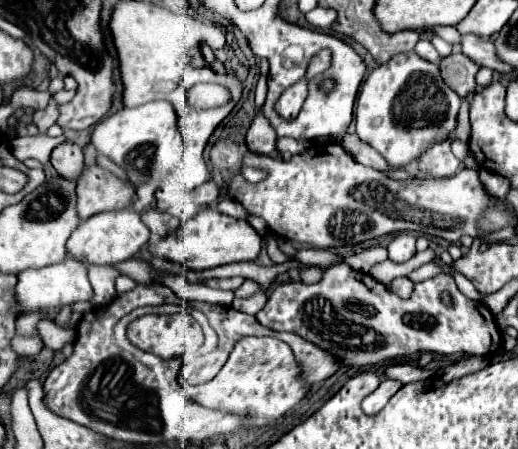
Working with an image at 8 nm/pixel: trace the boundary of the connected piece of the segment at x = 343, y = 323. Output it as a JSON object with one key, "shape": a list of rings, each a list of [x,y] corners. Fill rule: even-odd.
{"shape":[[[346,264],[328,268],[322,274],[322,280],[314,284],[278,284],[256,318],[266,328],[294,332],[324,350],[330,350],[344,366],[368,366],[424,350],[436,354],[460,352],[468,356],[488,356],[496,352],[502,342],[492,312],[484,304],[466,298],[456,288],[452,276],[440,274],[432,280],[424,280],[414,286],[408,300],[402,300],[370,274],[354,272]],[[444,292],[452,298],[450,306],[442,302]]]}

